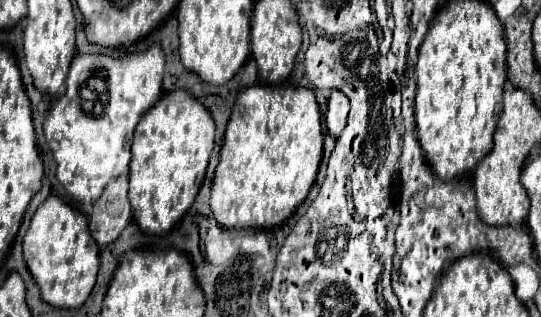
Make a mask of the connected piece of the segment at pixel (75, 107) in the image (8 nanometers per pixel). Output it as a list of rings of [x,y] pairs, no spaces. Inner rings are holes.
[[[153,43],[147,51],[135,51],[123,59],[113,59],[101,53],[95,55],[75,55],[67,75],[65,95],[55,97],[45,117],[43,131],[47,145],[53,151],[57,163],[57,179],[63,187],[79,201],[93,203],[105,189],[105,185],[119,177],[127,175],[131,161],[131,143],[133,129],[139,123],[141,115],[157,103],[161,97],[161,81],[165,69],[165,55],[159,43]],[[103,71],[107,75],[107,103],[103,105],[101,115],[87,115],[81,103],[79,89],[95,73]]]

